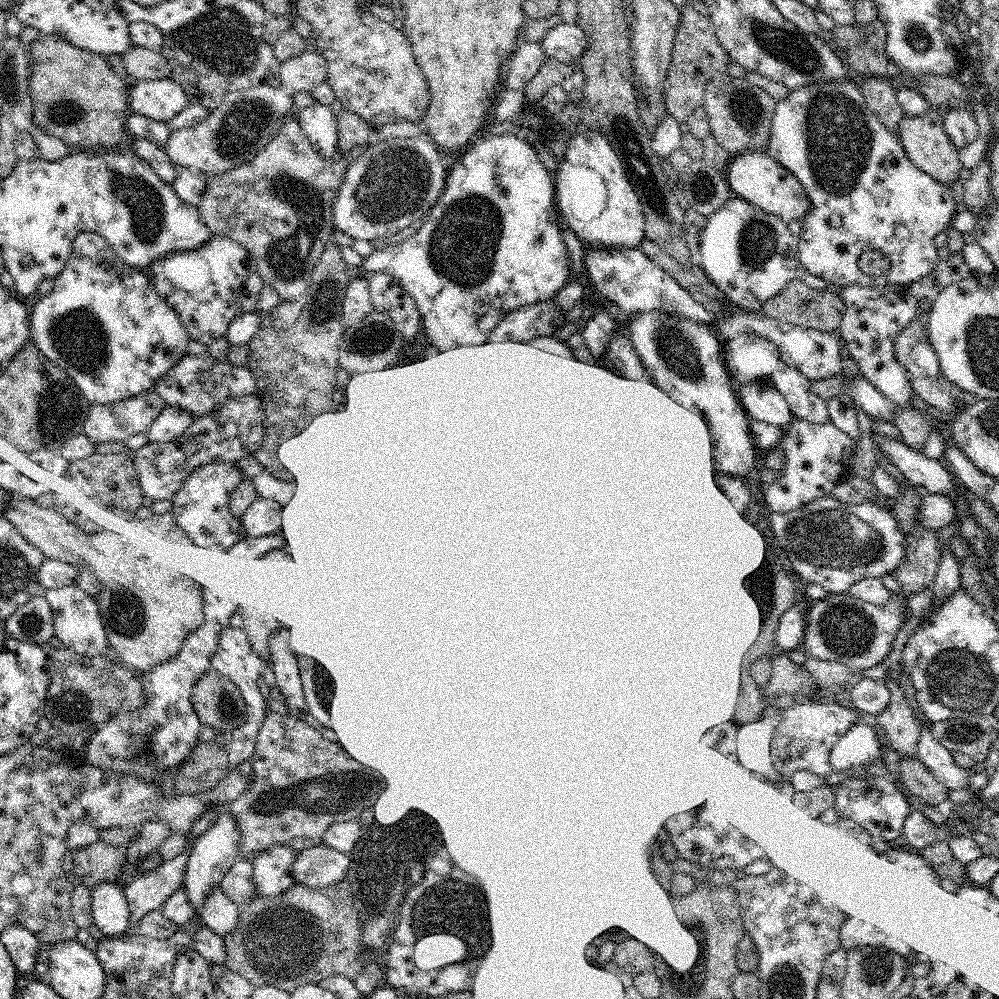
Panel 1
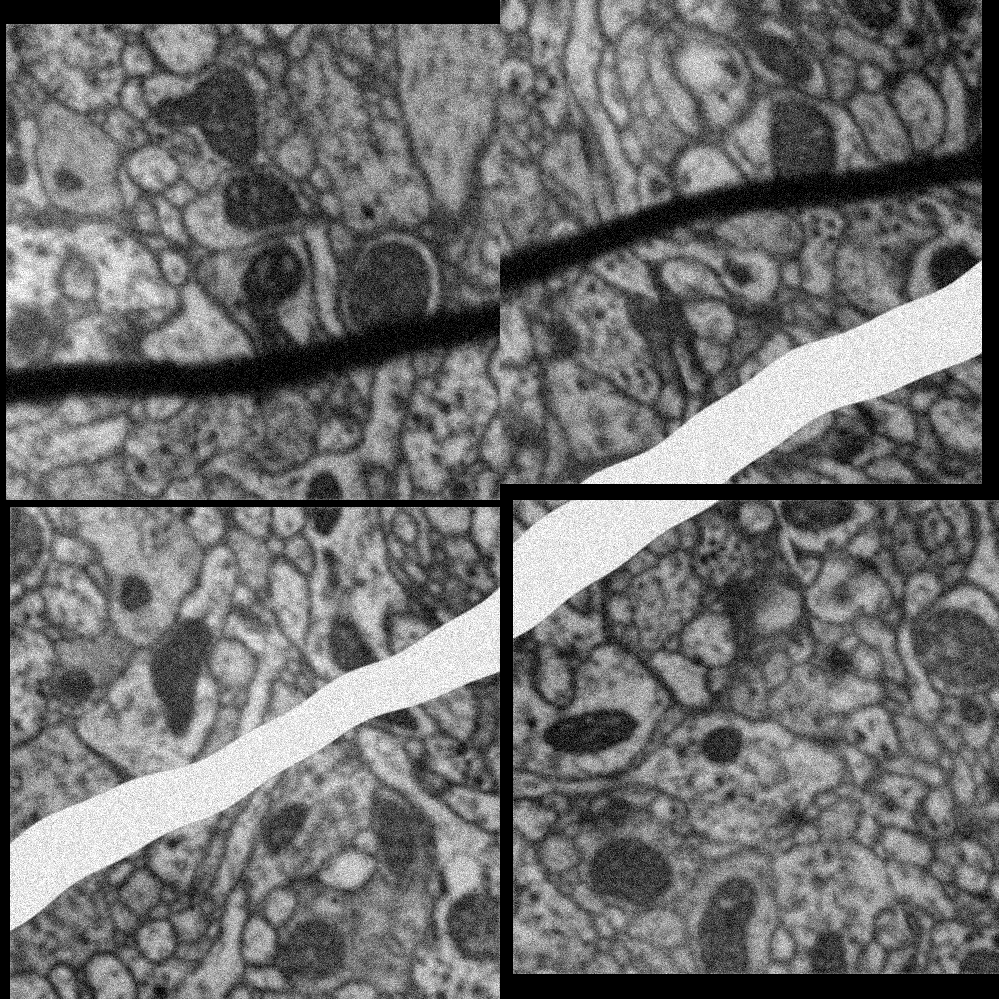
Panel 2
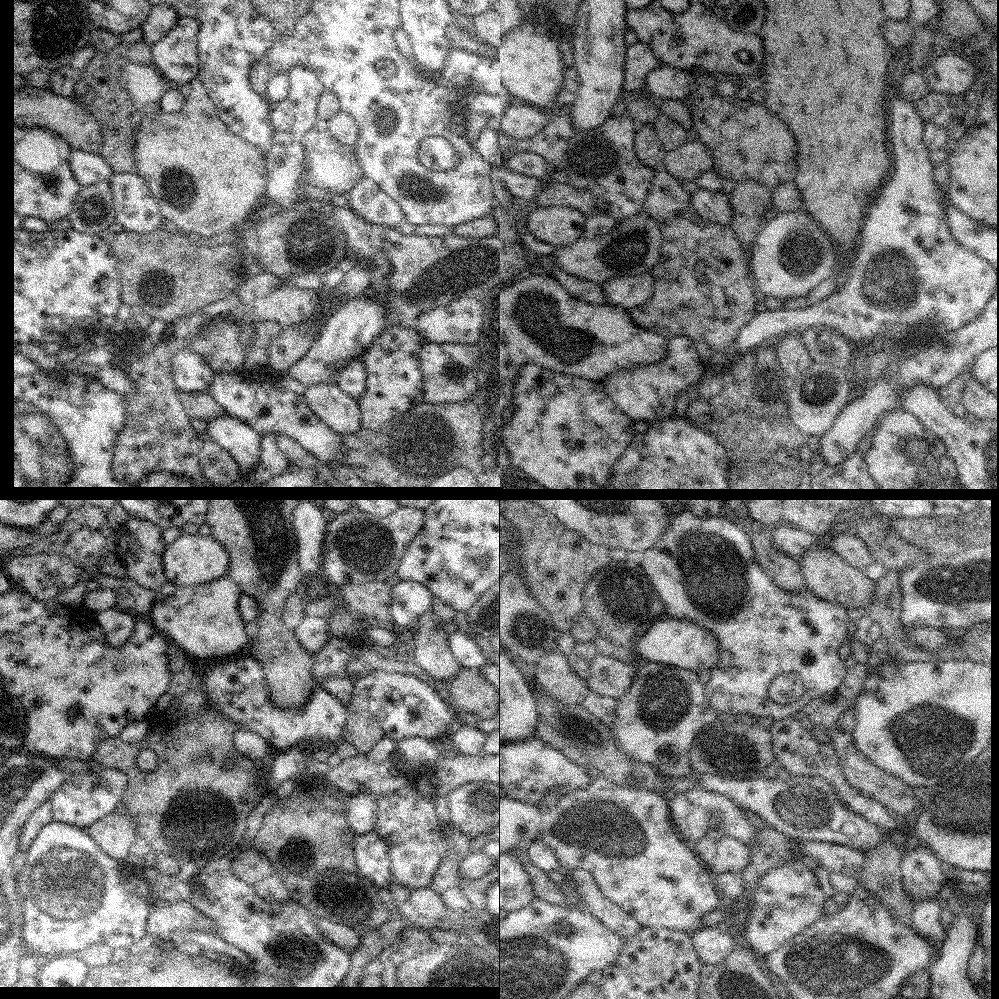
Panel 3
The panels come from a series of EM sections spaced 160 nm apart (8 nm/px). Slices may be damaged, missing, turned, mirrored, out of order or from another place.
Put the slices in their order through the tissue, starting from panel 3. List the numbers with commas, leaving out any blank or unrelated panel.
3, 1, 2

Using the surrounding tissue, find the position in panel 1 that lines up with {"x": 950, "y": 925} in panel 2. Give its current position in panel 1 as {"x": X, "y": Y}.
{"x": 921, "y": 984}

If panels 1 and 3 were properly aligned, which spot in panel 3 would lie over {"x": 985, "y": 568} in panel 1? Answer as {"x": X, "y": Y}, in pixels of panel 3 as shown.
{"x": 975, "y": 957}

